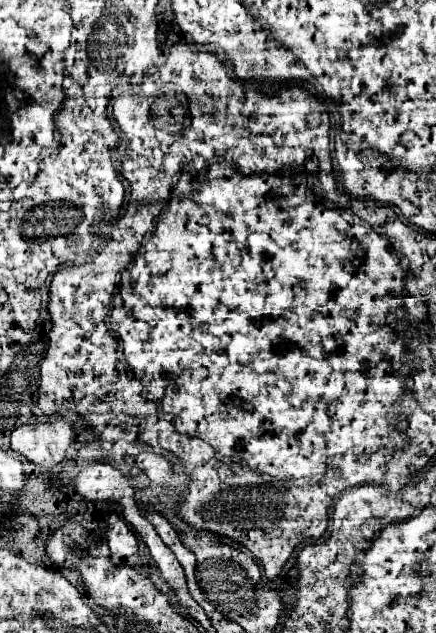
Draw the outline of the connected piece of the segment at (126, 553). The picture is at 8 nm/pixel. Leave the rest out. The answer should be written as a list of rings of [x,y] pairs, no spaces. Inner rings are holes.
[[[116,513],[108,517],[108,547],[110,551],[122,557],[129,557],[138,550],[138,539],[134,531],[131,531],[126,521],[118,519]]]

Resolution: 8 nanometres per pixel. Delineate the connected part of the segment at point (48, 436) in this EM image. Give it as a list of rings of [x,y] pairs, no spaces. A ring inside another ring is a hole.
[[[50,417],[50,423],[24,423],[12,431],[10,447],[36,465],[60,463],[72,445],[72,423],[66,417]]]

